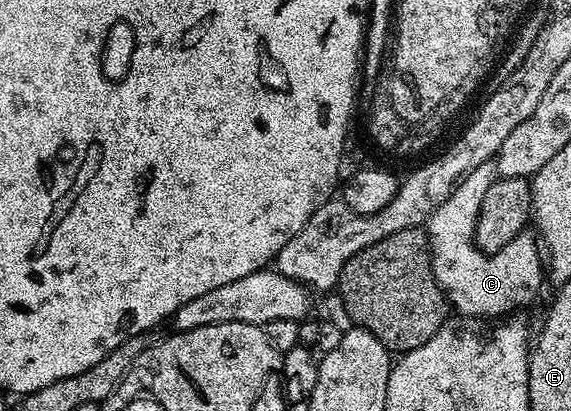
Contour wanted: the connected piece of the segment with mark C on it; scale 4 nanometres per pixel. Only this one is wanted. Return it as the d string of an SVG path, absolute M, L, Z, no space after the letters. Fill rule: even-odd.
M492 163L488 164L480 164L479 166L475 166L472 168L467 175L461 177L457 182L456 188L454 188L453 193L447 198L447 202L443 202L443 206L439 206L439 210L435 210L431 214L431 218L429 219L429 223L427 225L427 235L429 238L429 253L431 254L431 266L433 267L433 273L435 274L435 282L437 285L441 287L441 291L444 292L446 301L451 305L452 311L454 313L463 315L463 316L476 316L478 318L497 318L493 316L505 316L508 317L510 314L508 312L513 312L516 308L525 308L529 303L532 302L533 299L536 298L537 295L541 292L541 283L544 280L547 280L547 268L543 263L543 252L539 247L539 240L536 235L532 231L526 230L520 232L518 236L515 238L511 238L511 242L507 242L507 246L503 246L502 249L499 249L498 252L492 252L487 254L485 252L481 252L480 249L477 248L477 244L474 240L474 236L476 234L476 218L479 214L479 206L482 205L483 194L487 191L487 186L491 186L495 179L495 168Z

